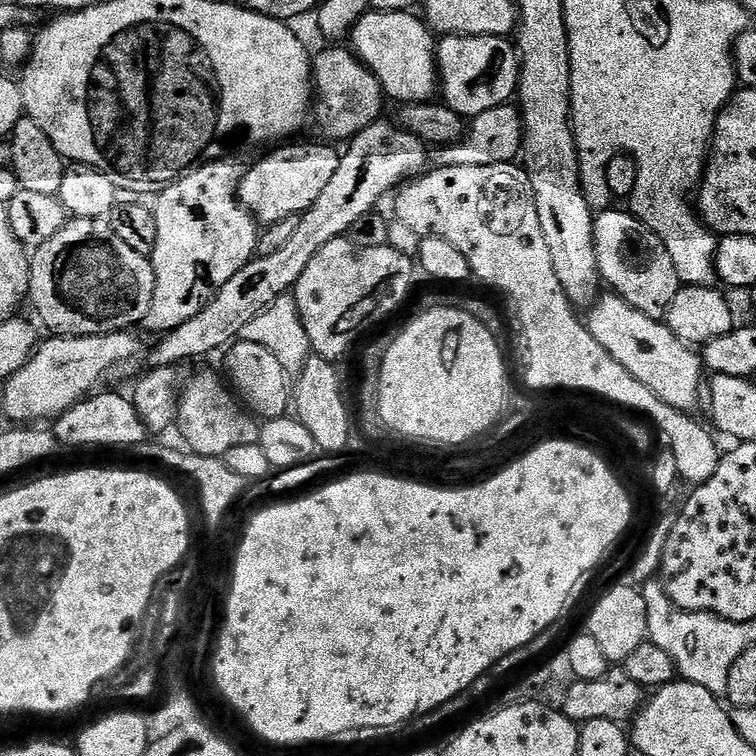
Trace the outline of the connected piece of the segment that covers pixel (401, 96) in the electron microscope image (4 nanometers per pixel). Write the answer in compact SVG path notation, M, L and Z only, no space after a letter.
M369 10L354 26L350 37L351 51L364 63L365 68L374 73L384 87L384 95L389 101L397 100L397 105L427 104L438 92L438 69L436 66L436 45L433 33L427 23L415 11L374 12Z

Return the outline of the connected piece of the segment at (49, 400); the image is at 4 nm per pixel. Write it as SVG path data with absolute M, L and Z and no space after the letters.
M131 331L111 332L105 336L56 336L39 345L36 351L10 379L3 381L4 412L17 425L29 422L52 422L75 404L101 387L107 372L132 360L140 352L140 344Z

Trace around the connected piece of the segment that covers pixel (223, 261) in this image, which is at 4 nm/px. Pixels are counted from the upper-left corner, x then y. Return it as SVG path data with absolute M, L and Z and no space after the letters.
M227 159L201 163L183 173L164 192L157 195L154 209L156 218L156 241L150 257L156 289L150 302L150 310L142 325L143 331L163 334L173 332L182 322L190 322L211 300L257 255L256 243L260 241L258 221L240 203L237 192L242 168L228 164Z

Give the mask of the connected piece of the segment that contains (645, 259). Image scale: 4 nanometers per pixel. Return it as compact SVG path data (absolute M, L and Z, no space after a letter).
M597 211L592 221L601 281L607 287L609 284L612 287L609 289L634 306L634 310L642 310L642 314L663 321L667 317L670 302L674 302L674 294L678 294L682 286L678 270L674 270L674 262L666 246L662 246L662 238L658 238L658 234L651 232L631 211L612 211Z

